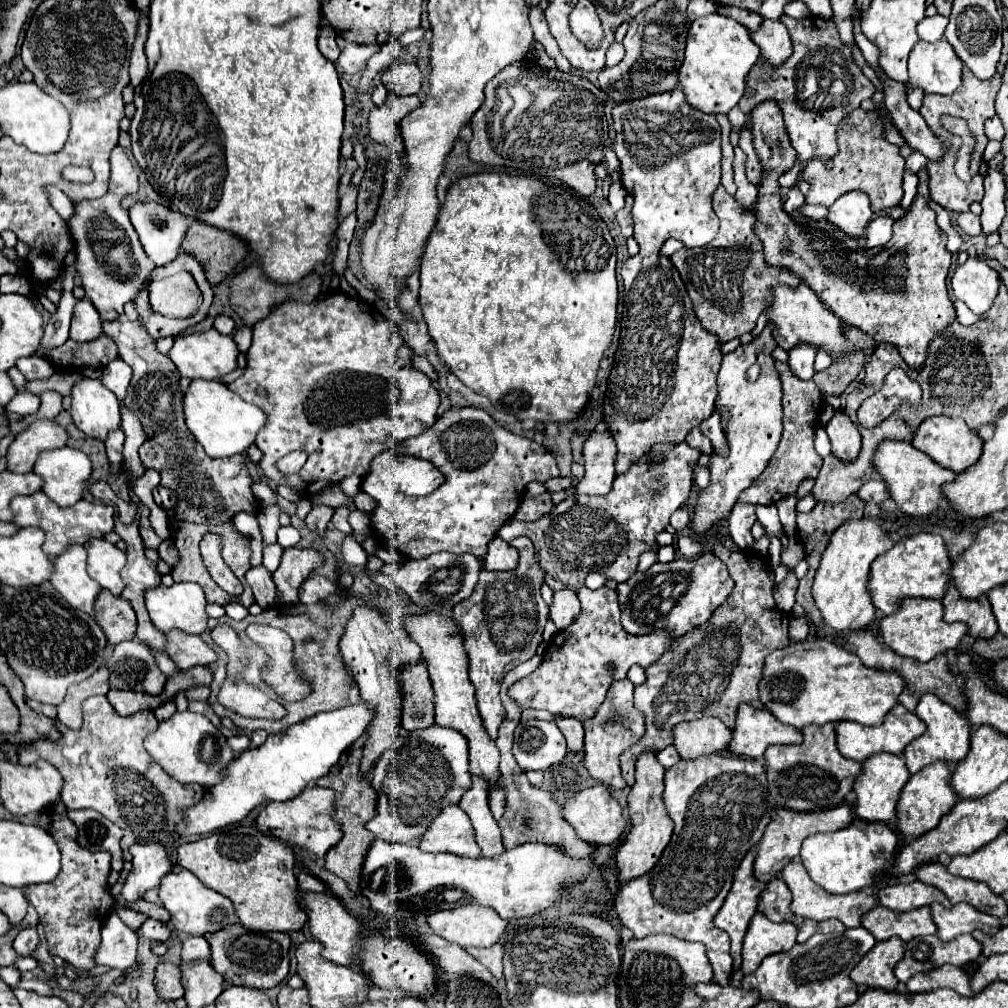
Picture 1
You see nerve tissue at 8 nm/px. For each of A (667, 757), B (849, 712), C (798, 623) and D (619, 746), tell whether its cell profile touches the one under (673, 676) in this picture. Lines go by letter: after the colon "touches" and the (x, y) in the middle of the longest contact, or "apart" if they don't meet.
A: touches (664, 748)
B: touches (762, 670)
C: touches (787, 628)
D: touches (637, 741)

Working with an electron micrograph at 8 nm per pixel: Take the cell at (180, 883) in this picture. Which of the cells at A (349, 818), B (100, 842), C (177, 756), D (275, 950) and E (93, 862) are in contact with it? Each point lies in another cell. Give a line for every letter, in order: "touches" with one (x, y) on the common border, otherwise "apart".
A: apart
B: apart
C: apart
D: touches (221, 929)
E: apart

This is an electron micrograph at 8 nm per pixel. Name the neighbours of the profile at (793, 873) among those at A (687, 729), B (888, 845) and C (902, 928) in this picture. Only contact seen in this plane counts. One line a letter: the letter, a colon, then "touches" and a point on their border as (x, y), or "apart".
A: apart
B: touches (821, 886)
C: touches (866, 912)

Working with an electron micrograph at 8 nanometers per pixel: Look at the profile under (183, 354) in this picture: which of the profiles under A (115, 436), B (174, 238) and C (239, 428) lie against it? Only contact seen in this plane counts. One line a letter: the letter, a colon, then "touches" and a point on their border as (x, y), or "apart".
A: apart
B: apart
C: touches (206, 379)

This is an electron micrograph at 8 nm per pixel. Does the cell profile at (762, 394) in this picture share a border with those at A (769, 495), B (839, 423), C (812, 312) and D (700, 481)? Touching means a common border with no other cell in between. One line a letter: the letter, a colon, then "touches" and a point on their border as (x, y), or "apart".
A: touches (781, 433)
B: apart
C: touches (772, 334)
D: touches (709, 479)

